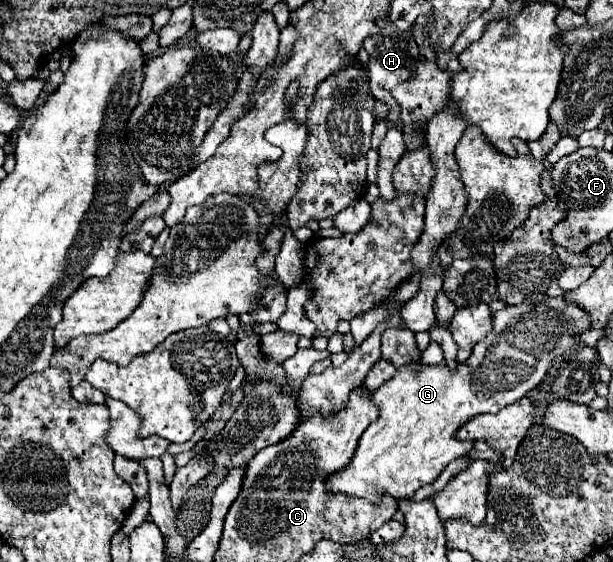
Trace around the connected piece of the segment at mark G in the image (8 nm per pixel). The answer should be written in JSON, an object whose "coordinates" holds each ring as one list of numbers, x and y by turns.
{"coordinates":[[543,299,541,303,523,301,521,305,513,305,497,311,493,315,493,321,495,321,493,331,481,343,475,345,469,361,459,363,455,373,451,373,445,363,439,363,433,367,419,365,419,369,415,363,411,363,411,365,399,367,395,377,383,383,373,393,375,407,379,409,379,421,373,421,367,427,367,431,361,435,355,455,347,463,347,467,337,473,329,473,325,477,325,487,329,493,363,497,371,505,373,503,379,505,383,495,391,495,393,499,413,497,413,493,419,487,433,483,453,459,459,459,469,449,473,449,473,441,455,439,455,433,461,425,465,425,475,415,497,413,503,407,525,397,531,389,535,389,543,381,547,369,553,363,577,353,577,347,575,347,577,335,591,329,589,315,573,303,565,303,563,299,555,299,555,301]]}

